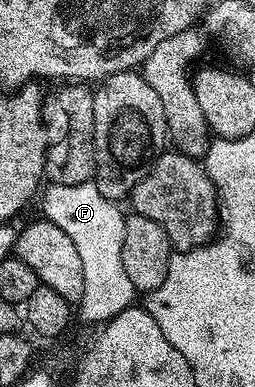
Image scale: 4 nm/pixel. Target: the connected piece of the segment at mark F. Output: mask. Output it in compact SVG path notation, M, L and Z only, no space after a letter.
M93 181L83 185L54 183L46 186L44 191L45 200L41 203L45 210L44 218L71 237L83 261L83 297L79 300L81 315L89 323L104 325L135 303L135 292L122 260L126 212L121 212L114 200L103 197Z

